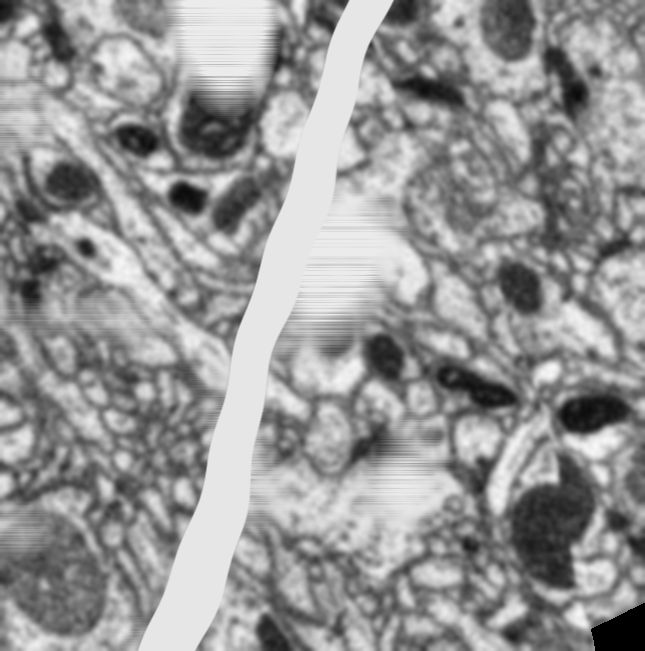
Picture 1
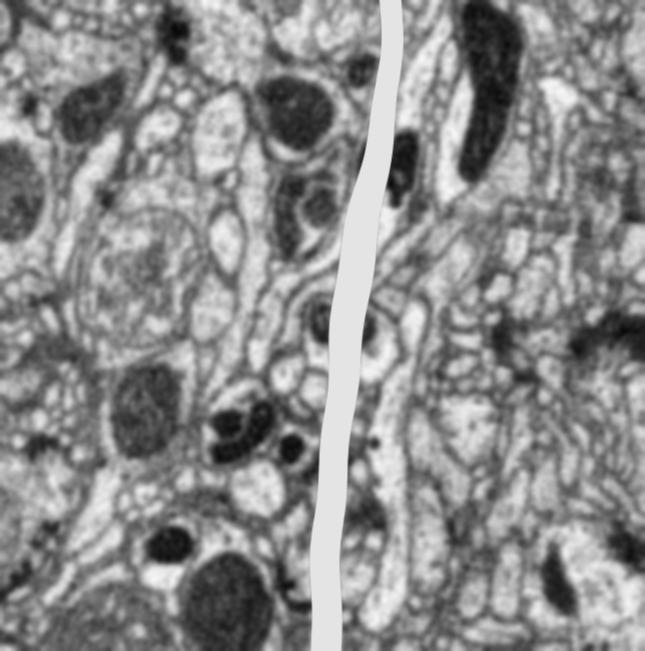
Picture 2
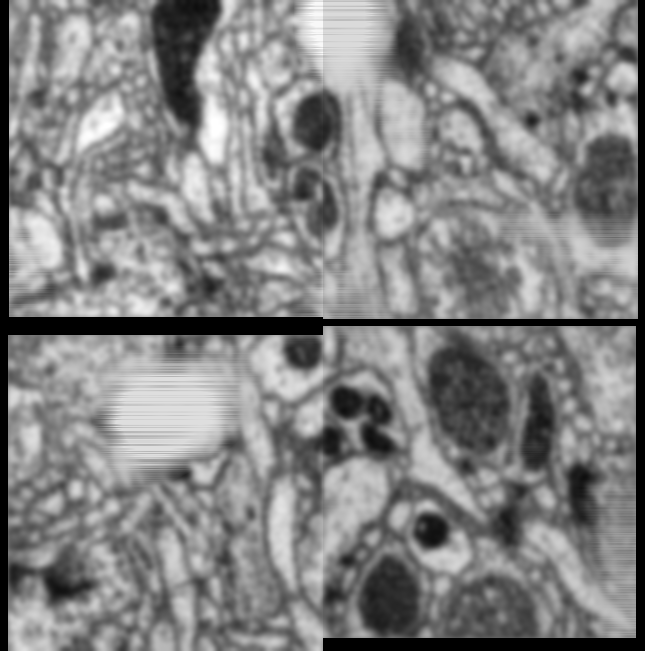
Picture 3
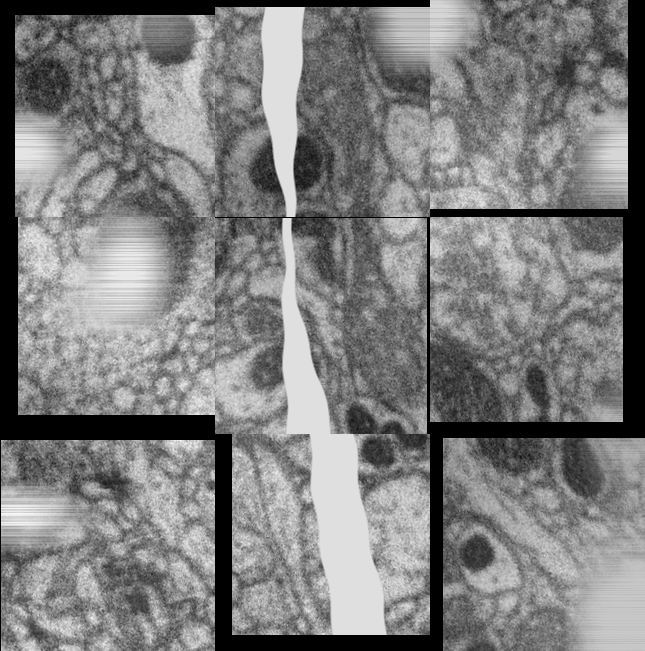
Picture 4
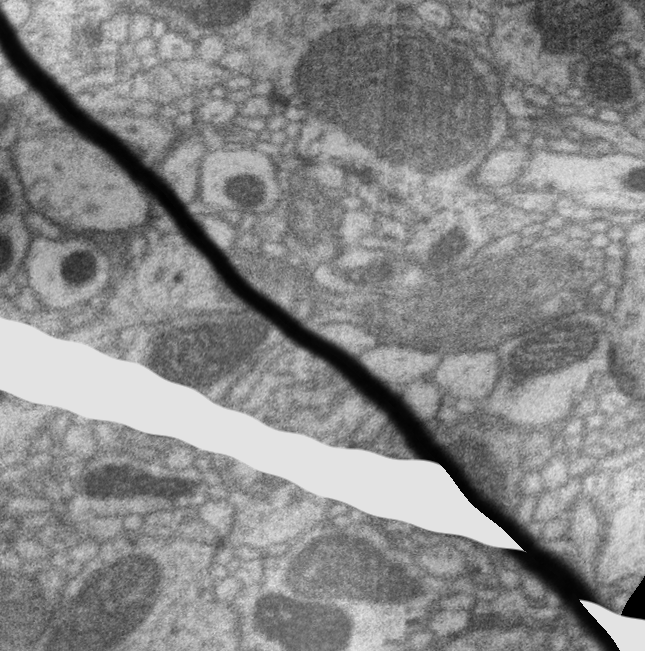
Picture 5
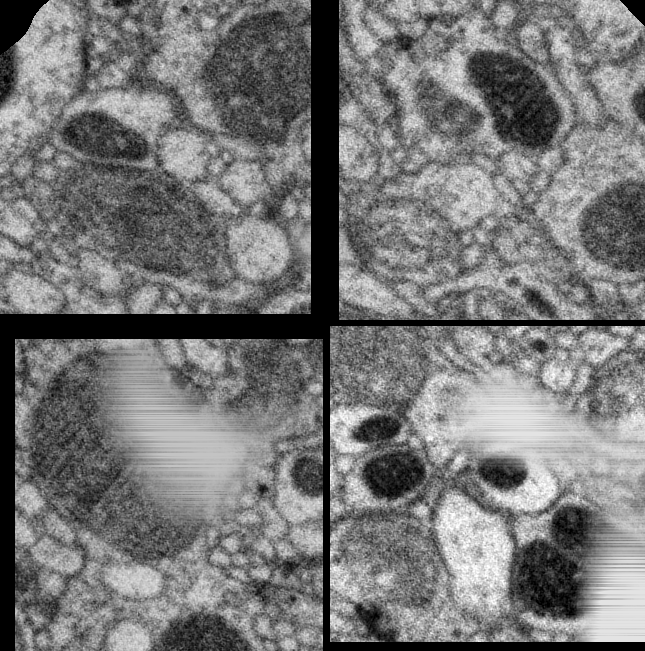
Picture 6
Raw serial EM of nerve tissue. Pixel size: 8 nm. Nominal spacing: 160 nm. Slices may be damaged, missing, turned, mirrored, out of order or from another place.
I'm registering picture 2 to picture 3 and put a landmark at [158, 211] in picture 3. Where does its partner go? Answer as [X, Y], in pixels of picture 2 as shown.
[514, 222]

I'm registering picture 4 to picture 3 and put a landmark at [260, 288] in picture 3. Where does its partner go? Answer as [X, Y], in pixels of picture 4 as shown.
[240, 313]

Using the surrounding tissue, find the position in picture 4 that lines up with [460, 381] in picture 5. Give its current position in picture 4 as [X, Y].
[414, 132]

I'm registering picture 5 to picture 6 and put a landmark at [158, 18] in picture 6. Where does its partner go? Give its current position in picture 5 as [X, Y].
[575, 478]

